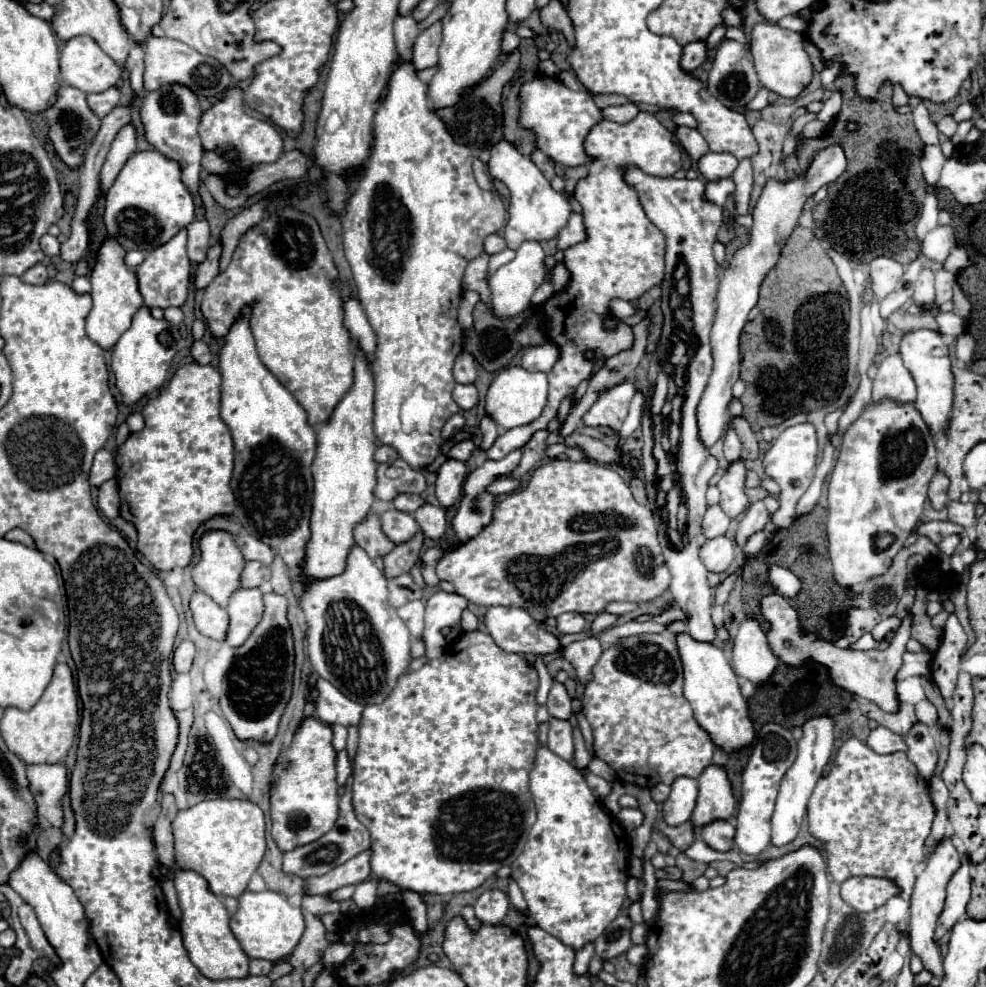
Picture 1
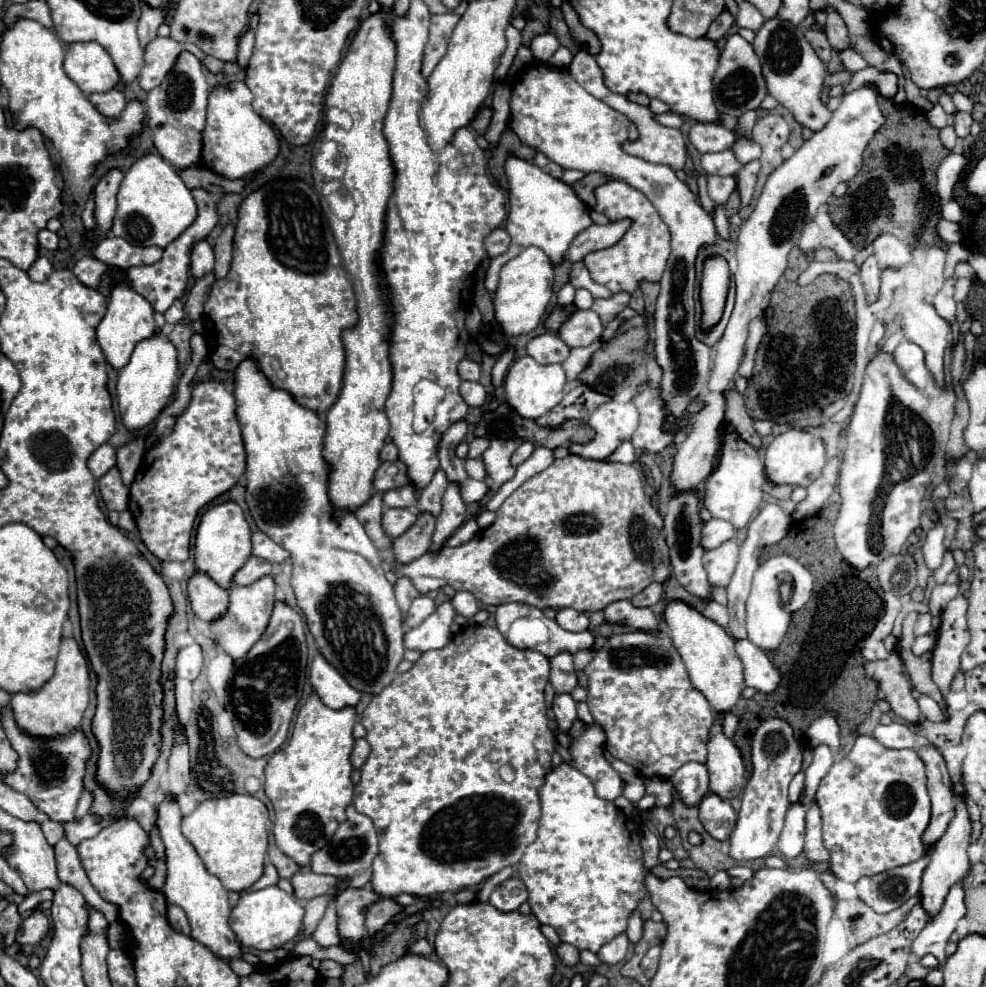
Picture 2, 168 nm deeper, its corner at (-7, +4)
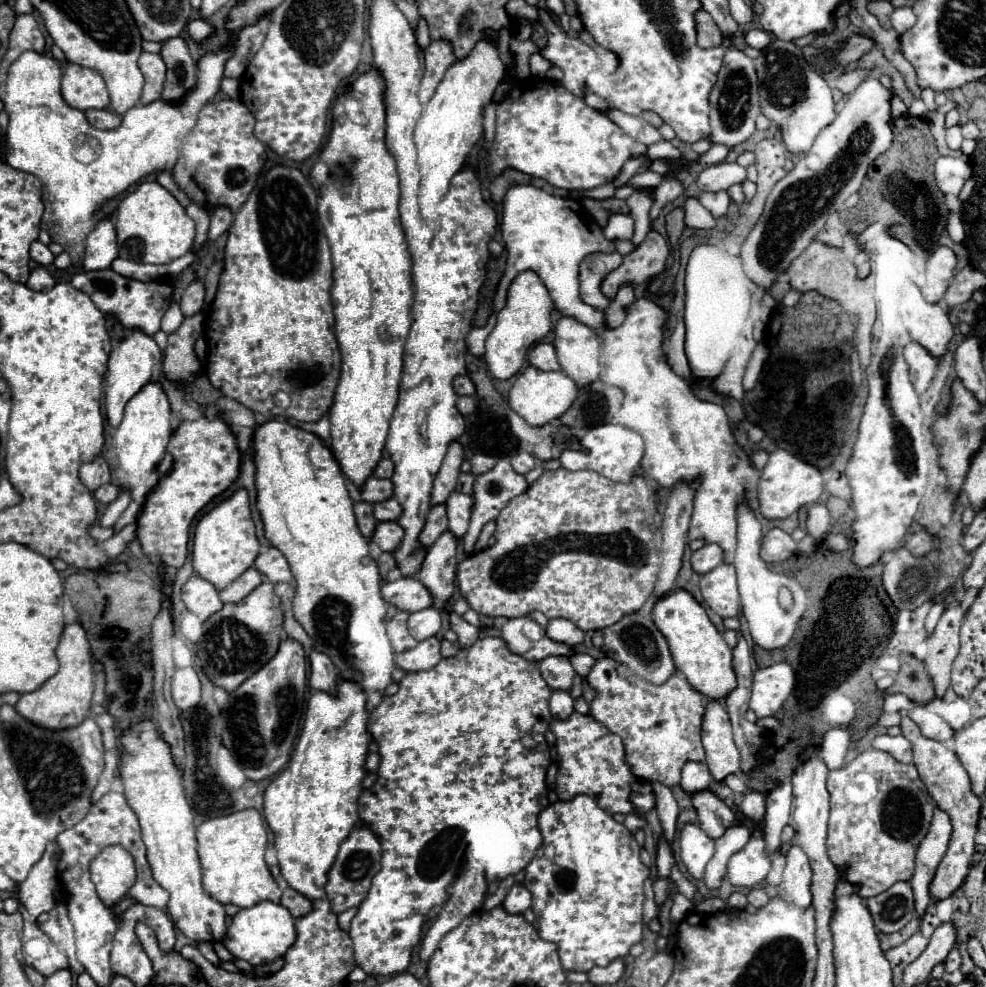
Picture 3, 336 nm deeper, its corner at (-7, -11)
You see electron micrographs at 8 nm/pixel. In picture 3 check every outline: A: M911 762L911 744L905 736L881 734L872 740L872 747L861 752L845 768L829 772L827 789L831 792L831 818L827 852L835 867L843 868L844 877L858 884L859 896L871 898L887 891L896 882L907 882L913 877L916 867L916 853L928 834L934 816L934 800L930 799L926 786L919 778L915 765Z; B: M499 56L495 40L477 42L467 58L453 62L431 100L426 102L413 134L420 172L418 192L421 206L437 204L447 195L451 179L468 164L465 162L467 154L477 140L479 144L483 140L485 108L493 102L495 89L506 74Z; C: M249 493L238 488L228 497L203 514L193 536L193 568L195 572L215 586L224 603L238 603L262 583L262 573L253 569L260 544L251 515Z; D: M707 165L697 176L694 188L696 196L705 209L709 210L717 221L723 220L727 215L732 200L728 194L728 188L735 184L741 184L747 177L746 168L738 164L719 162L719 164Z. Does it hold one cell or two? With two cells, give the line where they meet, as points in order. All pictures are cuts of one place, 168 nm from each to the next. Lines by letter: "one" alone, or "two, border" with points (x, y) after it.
A: two, border (872, 748), (886, 751), (899, 761), (908, 764)
B: one
C: two, border (251, 568), (245, 569), (218, 591)
D: two, border (727, 191), (723, 189), (697, 192)

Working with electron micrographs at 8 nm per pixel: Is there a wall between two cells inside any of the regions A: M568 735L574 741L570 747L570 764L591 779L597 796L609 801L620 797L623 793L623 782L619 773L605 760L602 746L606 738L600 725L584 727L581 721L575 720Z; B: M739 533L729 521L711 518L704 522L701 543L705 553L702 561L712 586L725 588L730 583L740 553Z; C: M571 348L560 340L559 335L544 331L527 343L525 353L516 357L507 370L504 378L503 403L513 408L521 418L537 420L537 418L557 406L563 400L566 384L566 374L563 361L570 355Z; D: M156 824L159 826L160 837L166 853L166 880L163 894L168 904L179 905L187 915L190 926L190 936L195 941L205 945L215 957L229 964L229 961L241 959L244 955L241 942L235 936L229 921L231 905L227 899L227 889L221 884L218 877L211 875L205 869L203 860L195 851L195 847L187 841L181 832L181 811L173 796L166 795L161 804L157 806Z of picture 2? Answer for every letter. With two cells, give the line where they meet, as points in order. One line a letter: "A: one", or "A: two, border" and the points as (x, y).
A: one
B: two, border (736, 538), (729, 538), (717, 546), (705, 550)
C: two, border (524, 353), (529, 354), (541, 364), (561, 364)
D: one

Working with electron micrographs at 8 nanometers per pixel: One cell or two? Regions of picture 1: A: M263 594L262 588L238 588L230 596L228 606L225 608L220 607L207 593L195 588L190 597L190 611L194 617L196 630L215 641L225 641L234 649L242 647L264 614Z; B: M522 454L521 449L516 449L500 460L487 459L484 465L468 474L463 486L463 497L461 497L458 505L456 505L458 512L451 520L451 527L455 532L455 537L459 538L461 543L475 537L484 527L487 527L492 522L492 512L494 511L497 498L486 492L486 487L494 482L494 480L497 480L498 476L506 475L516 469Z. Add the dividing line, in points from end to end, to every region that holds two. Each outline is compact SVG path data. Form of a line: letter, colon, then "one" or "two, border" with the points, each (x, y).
A: two, border (227, 608), (228, 626), (223, 640)
B: one

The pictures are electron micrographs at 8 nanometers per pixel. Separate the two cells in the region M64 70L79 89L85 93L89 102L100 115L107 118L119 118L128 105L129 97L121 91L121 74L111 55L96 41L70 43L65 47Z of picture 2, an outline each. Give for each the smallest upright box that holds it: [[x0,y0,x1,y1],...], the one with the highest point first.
[[65,41,121,96],[89,86,129,118]]

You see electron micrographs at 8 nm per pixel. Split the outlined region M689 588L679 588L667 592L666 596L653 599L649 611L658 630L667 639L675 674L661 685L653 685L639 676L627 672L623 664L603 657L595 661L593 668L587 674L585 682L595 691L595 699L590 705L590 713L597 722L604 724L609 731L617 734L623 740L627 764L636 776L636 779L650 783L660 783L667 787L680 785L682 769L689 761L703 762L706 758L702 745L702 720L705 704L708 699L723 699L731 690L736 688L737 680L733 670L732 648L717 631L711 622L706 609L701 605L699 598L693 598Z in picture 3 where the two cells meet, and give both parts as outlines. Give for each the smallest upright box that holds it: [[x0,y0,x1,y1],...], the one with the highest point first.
[[649,588,737,699],[585,657,708,787]]

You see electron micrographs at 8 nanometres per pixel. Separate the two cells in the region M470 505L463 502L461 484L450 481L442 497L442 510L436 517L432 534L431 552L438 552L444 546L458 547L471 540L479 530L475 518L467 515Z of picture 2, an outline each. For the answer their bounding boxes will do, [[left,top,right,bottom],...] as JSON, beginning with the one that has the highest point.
[[431,481,470,552],[446,518,479,547]]

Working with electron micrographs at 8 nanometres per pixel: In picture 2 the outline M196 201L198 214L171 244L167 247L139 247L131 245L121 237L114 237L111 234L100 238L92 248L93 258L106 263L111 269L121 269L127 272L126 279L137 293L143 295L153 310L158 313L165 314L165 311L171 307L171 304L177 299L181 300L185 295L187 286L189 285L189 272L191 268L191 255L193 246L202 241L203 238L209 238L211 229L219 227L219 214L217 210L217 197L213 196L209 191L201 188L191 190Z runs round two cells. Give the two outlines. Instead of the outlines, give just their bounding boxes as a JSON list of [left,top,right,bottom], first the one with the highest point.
[[126,188,219,314],[92,234,164,272]]

